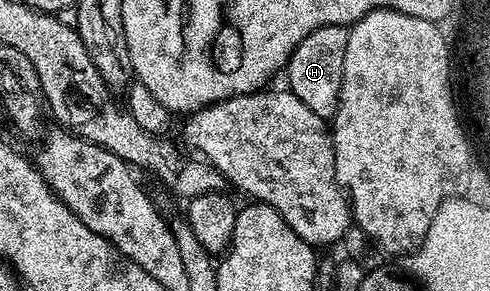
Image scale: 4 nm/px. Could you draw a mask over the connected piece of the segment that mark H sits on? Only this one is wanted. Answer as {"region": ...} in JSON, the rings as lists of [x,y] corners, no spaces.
{"region":[[[342,23],[337,26],[321,26],[313,30],[313,34],[306,36],[287,60],[286,87],[293,94],[297,94],[297,98],[301,98],[301,102],[305,102],[305,106],[309,106],[313,114],[324,118],[334,117],[339,105],[341,78],[345,70],[347,34],[348,29]]]}

